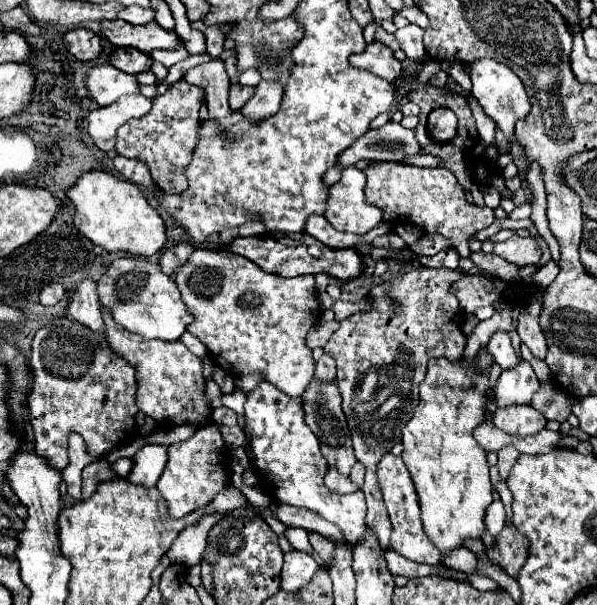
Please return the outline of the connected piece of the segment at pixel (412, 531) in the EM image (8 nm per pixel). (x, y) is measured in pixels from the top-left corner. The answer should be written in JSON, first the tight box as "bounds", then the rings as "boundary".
{"bounds":[376,453,442,565],"boundary":[[[384,453],[384,457],[380,459],[380,463],[376,467],[376,475],[378,475],[378,485],[380,485],[380,491],[382,491],[384,505],[388,509],[390,521],[392,521],[390,549],[394,549],[396,553],[404,555],[410,561],[438,565],[442,561],[442,557],[440,557],[440,553],[436,553],[436,547],[428,541],[428,537],[426,537],[426,533],[422,529],[416,489],[414,489],[414,483],[410,479],[410,473],[408,473],[404,461],[400,457],[392,455],[392,453]]]}

